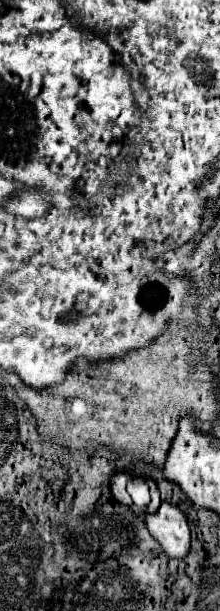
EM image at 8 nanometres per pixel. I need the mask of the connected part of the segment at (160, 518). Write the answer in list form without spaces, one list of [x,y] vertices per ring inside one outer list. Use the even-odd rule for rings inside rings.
[[[162,502],[154,514],[146,516],[148,530],[160,542],[164,554],[170,558],[184,558],[190,550],[190,528],[186,514],[170,504]]]

